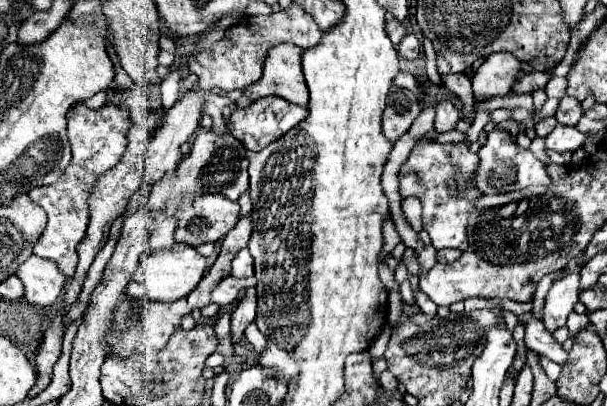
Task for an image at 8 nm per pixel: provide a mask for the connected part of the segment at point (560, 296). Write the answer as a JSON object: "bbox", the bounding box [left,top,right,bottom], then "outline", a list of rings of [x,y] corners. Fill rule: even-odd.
{"bbox":[542,255,582,333],"outline":[[[578,255],[576,259],[568,263],[568,267],[564,269],[566,275],[554,281],[552,289],[546,295],[544,309],[542,309],[542,321],[550,333],[566,325],[568,315],[572,313],[572,307],[578,301],[578,279],[580,279],[578,261],[580,257],[582,255]]]}

